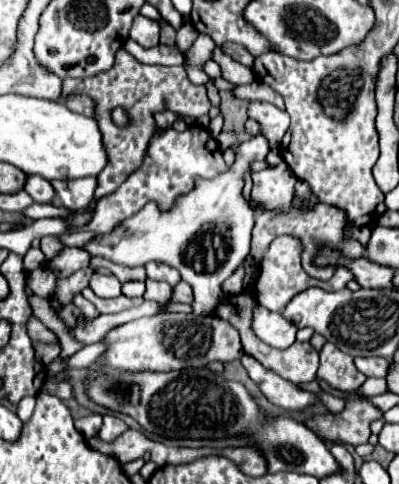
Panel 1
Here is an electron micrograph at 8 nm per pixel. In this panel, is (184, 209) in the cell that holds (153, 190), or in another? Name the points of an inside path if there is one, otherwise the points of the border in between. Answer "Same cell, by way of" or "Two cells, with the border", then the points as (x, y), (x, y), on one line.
Two cells, with the border (144, 208), (148, 203), (157, 203), (158, 209), (161, 212), (170, 212), (174, 208), (175, 202), (181, 196), (187, 195), (191, 191)

